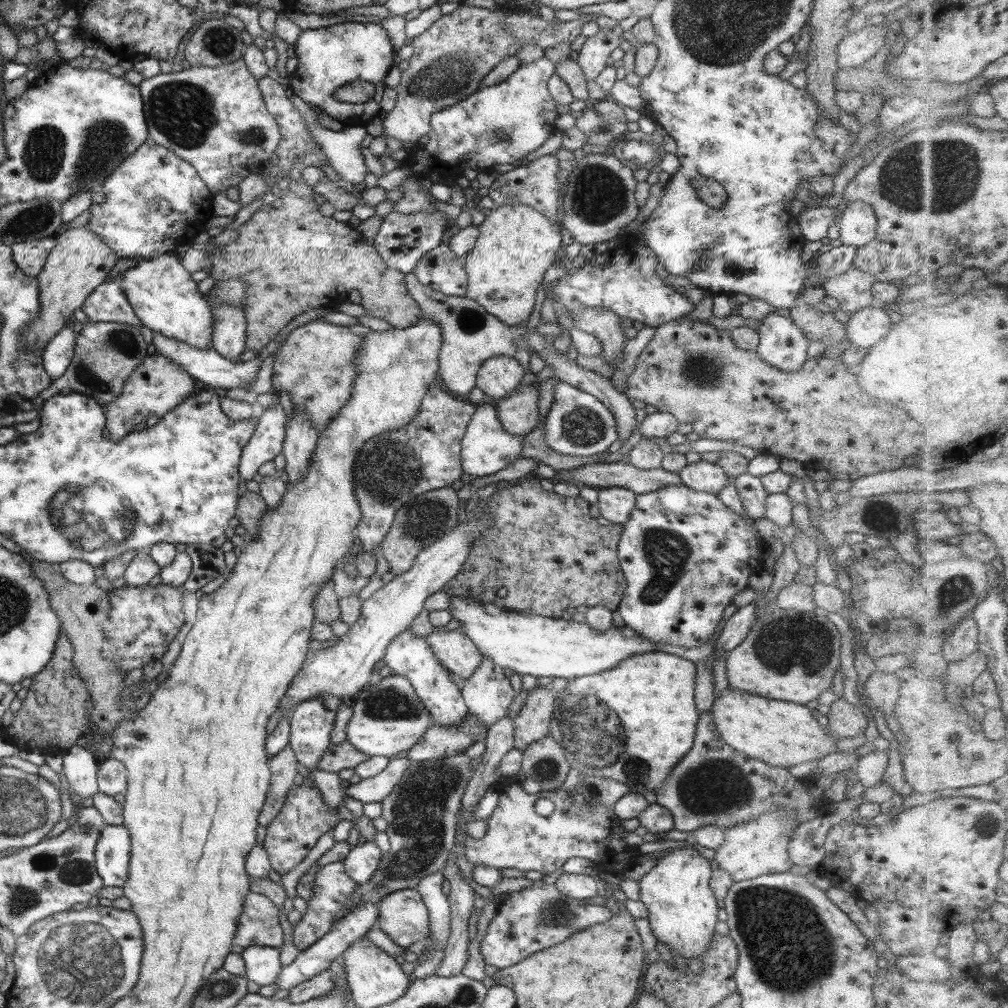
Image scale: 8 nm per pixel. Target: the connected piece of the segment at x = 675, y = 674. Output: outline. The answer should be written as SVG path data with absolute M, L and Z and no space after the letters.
M650 651L623 658L622 662L612 670L590 674L589 677L574 678L573 681L568 682L562 693L551 689L557 702L554 703L549 737L559 742L566 761L570 762L582 777L613 778L622 784L627 784L631 792L640 790L655 792L664 782L668 772L674 766L678 766L678 762L686 757L688 750L694 744L696 724L700 720L698 718L700 713L694 704L696 672L697 664L693 661L675 654Z

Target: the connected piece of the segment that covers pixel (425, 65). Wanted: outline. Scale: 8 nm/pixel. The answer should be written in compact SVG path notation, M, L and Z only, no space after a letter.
M462 2L456 11L449 15L442 15L427 31L413 39L411 44L414 46L414 54L409 60L409 67L401 72L399 85L395 88L397 90L395 105L383 120L385 129L381 137L386 140L386 137L390 136L390 138L400 140L402 144L404 142L418 142L421 136L430 132L431 118L435 112L458 104L458 102L466 100L471 94L474 94L482 87L481 82L484 77L490 74L495 66L504 61L507 56L515 56L521 49L523 42L540 46L545 52L548 52L560 42L572 43L581 34L582 26L593 19L596 20L596 15L591 13L582 15L575 20L558 20L551 23L541 15L529 13L527 9L517 11L515 8L502 7L493 11L488 8L466 6Z

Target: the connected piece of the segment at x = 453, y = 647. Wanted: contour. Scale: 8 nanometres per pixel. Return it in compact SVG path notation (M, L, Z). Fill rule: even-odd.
M460 627L451 631L436 631L427 636L433 655L459 681L472 677L483 661L482 653Z

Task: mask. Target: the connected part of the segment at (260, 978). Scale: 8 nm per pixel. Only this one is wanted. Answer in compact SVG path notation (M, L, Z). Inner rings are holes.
M258 945L246 947L242 952L242 959L245 963L247 980L256 982L260 987L274 984L282 968L280 952L280 948Z

